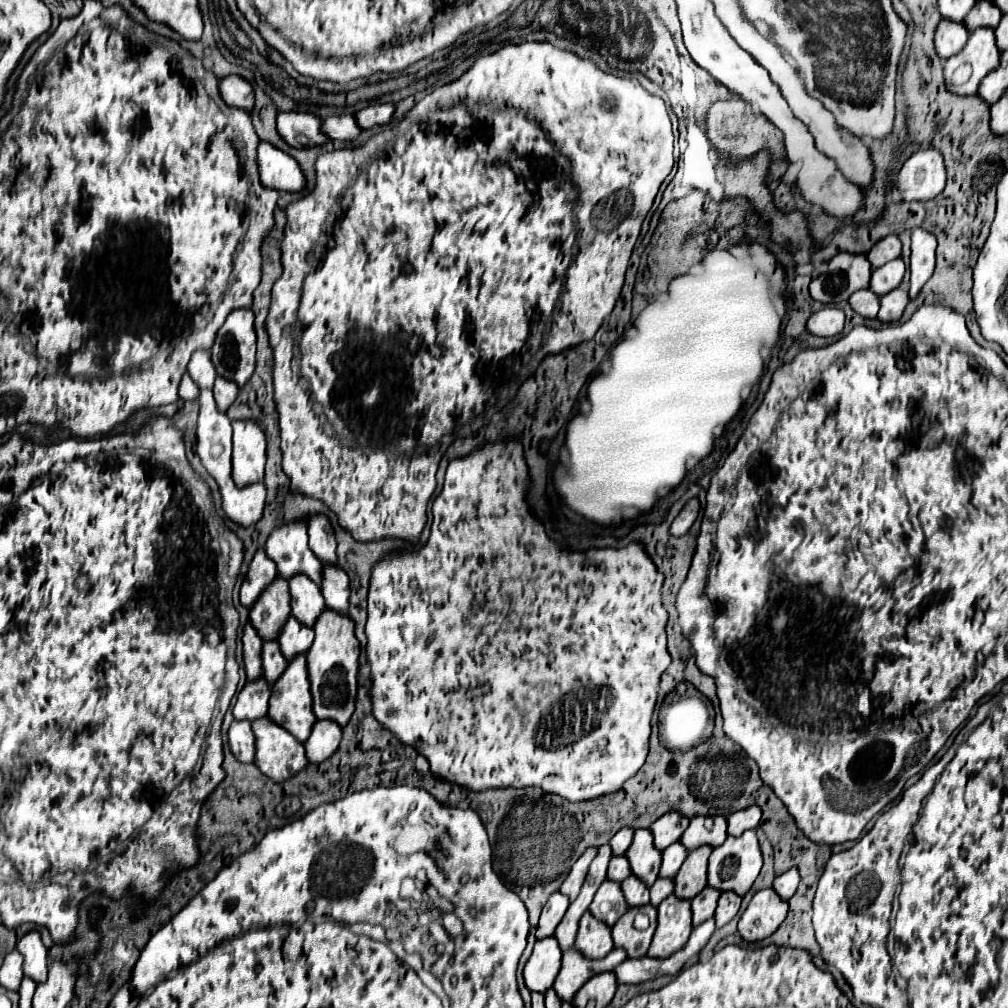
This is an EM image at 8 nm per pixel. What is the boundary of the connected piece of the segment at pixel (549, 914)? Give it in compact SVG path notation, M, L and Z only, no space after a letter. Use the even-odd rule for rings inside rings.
M553 892L541 912L539 918L539 926L537 926L537 938L547 938L553 936L557 924L561 922L561 918L565 916L569 908L569 898L565 898L561 892Z

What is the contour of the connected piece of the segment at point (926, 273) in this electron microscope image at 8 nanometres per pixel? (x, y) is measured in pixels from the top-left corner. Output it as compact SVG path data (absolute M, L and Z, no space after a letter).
M923 228L913 230L911 240L911 290L909 298L915 300L925 282L933 276L935 270L935 248L937 240L931 232Z

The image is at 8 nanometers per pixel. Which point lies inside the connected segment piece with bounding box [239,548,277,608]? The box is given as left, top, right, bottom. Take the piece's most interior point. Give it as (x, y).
(261, 571)

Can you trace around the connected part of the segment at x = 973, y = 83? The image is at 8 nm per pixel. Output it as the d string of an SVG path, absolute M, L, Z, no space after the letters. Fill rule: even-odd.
M981 28L975 30L969 36L967 46L951 56L945 62L945 82L947 88L951 92L957 94L975 94L977 86L981 84L981 80L997 66L997 62L1001 60L1001 50L997 50L997 40L995 40L995 28ZM961 64L971 64L971 76L967 82L963 84L953 84L953 74L957 70L957 66Z

